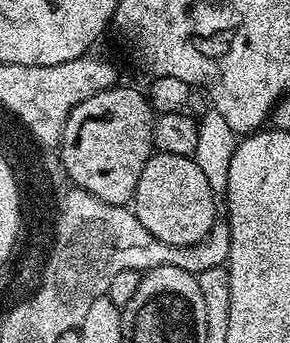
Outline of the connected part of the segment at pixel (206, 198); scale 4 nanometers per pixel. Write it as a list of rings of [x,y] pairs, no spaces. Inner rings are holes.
[[[155,152],[147,160],[131,203],[139,224],[143,224],[151,236],[172,246],[190,246],[203,240],[207,232],[211,232],[213,223],[218,221],[217,206],[219,210],[218,199],[211,184],[207,184],[203,177],[199,164],[187,156],[171,156],[160,152]]]

